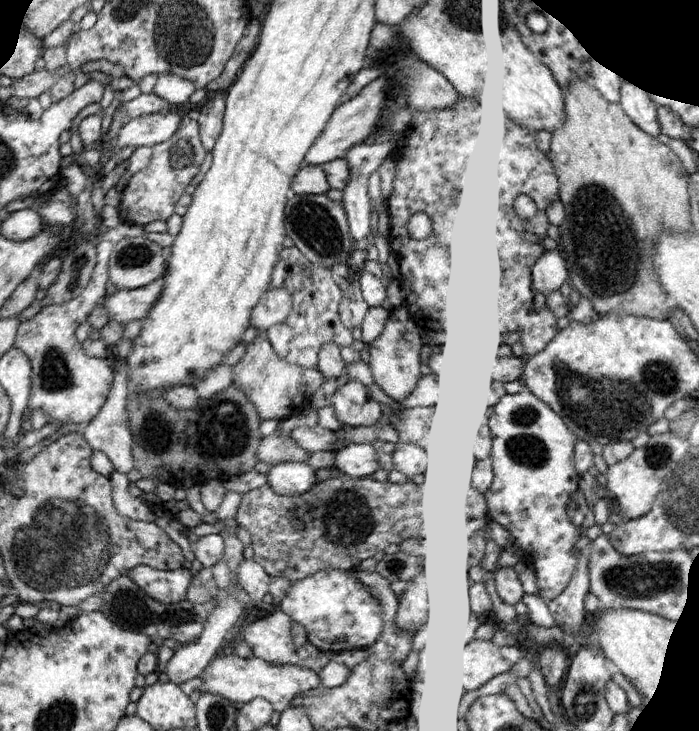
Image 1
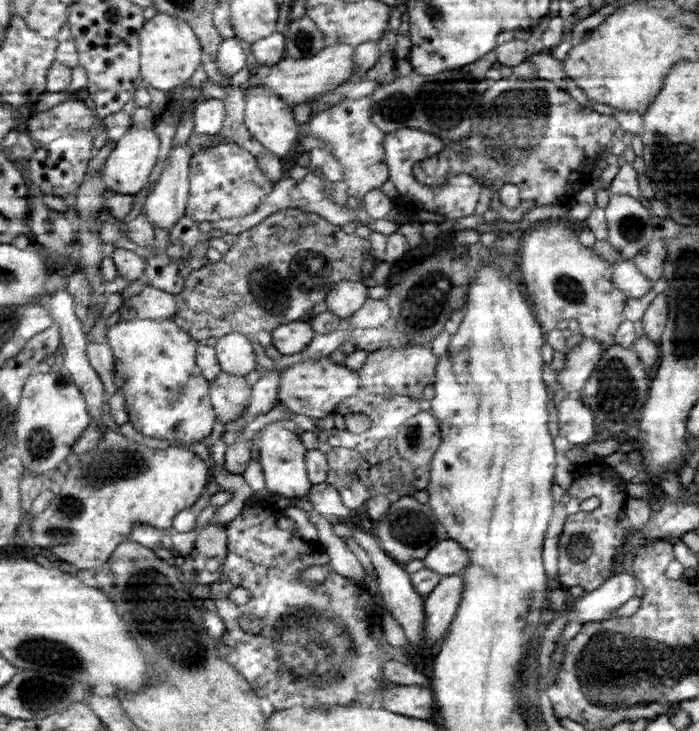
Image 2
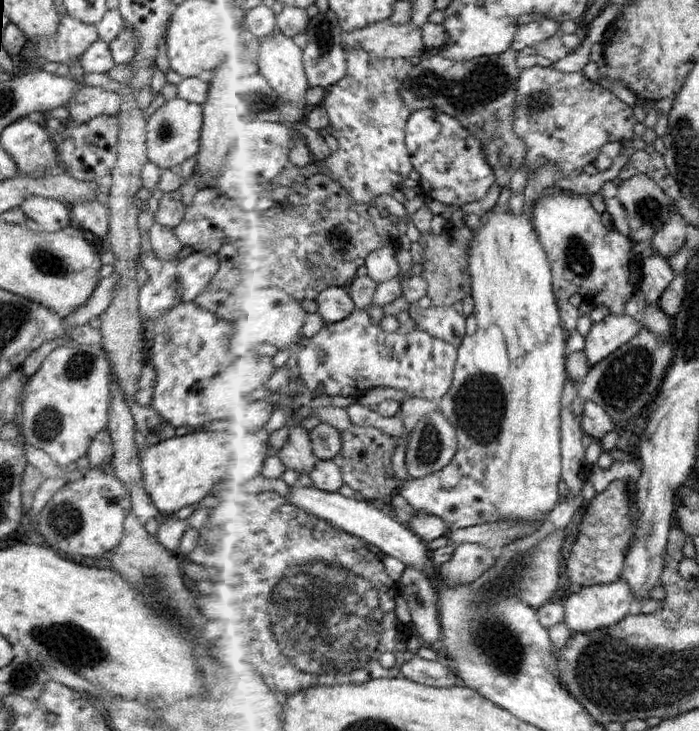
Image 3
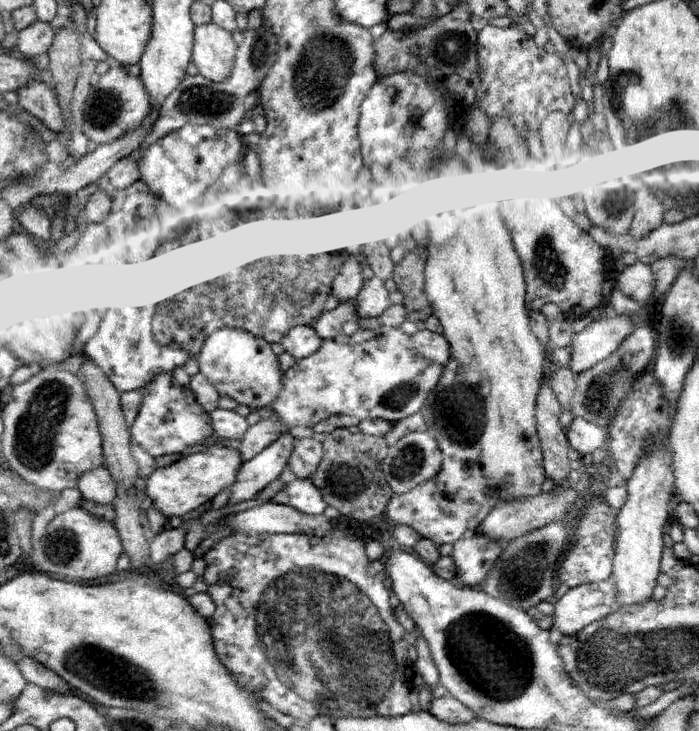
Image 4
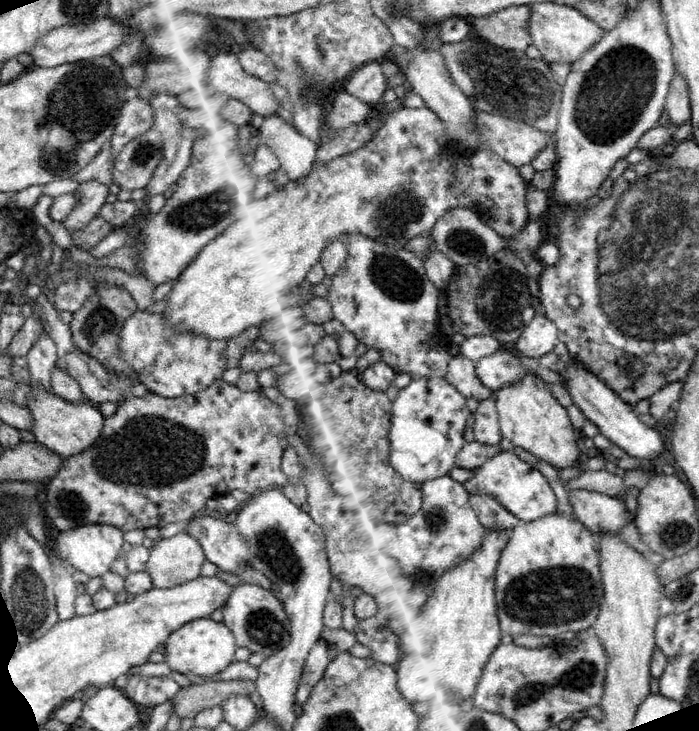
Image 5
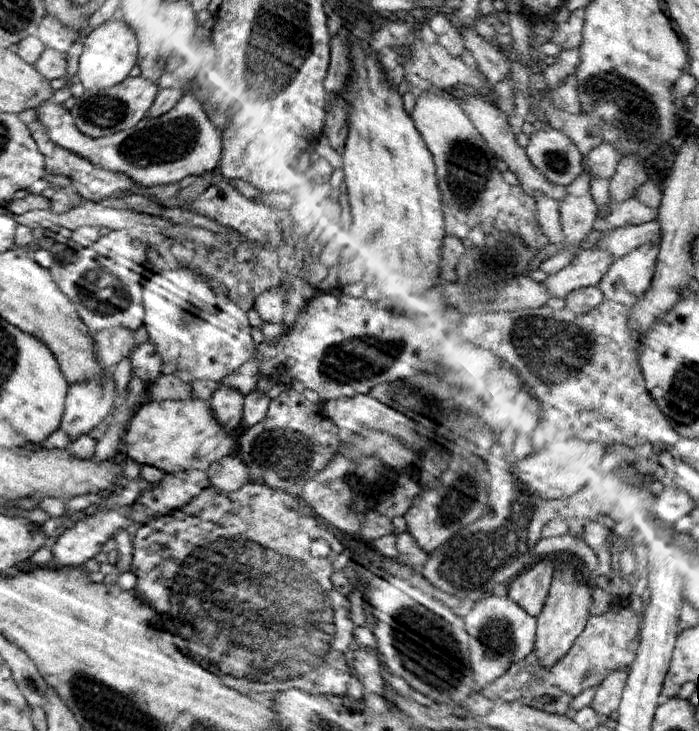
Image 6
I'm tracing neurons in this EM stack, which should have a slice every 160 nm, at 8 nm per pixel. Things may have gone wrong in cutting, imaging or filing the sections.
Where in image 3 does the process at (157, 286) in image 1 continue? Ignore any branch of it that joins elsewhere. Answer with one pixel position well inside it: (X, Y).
(612, 334)

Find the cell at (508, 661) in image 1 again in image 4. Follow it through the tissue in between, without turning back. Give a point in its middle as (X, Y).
(119, 104)

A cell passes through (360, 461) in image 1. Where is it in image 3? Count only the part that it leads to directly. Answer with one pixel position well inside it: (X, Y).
(335, 304)

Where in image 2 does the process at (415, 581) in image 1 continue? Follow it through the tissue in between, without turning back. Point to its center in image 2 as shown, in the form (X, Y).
(166, 205)

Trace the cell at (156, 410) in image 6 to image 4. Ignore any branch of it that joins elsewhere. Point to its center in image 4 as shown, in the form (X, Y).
(177, 489)

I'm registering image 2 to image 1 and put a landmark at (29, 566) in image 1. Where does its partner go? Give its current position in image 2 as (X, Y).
(546, 101)

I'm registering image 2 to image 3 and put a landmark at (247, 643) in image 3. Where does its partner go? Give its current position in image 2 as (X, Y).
(240, 668)

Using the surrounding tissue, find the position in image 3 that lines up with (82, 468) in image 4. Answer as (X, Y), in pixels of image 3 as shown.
(92, 443)

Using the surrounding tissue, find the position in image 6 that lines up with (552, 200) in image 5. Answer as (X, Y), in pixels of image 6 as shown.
(358, 539)

